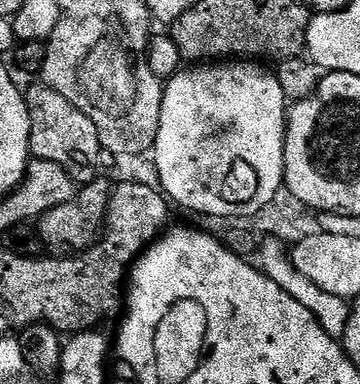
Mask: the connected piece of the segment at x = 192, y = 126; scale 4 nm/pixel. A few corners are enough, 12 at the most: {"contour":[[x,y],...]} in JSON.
{"contour":[[256,61],[167,80],[173,204],[250,219],[283,188],[288,100]]}

